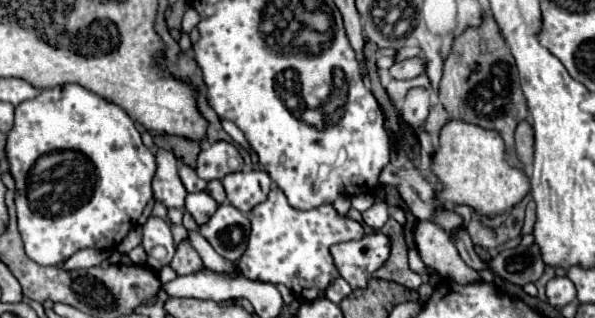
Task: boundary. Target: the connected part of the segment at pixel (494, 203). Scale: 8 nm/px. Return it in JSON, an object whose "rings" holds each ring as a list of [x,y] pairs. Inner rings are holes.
{"rings":[[[451,119],[441,127],[439,147],[433,151],[429,167],[439,183],[435,197],[441,201],[441,209],[447,211],[453,211],[457,205],[467,205],[481,217],[503,215],[531,189],[530,177],[524,170],[507,162],[505,143],[499,133],[465,121]]]}

